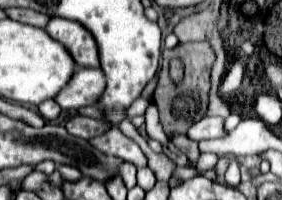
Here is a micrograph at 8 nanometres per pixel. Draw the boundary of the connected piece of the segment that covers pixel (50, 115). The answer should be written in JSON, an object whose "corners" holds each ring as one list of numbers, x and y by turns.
{"corners":[[43,100,43,104,39,104,39,113,45,120,52,121,60,115,61,108,53,100]]}

